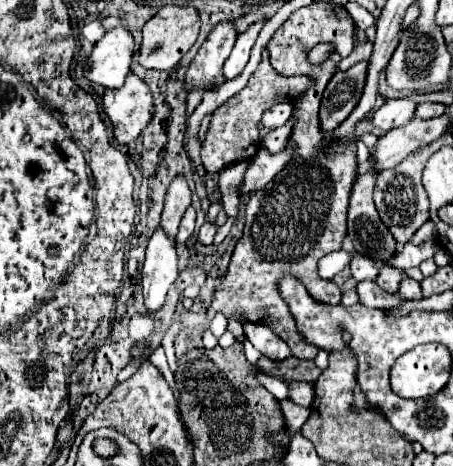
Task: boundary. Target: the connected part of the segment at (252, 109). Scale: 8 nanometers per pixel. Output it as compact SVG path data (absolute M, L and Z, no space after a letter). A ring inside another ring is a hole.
M262 50L262 60L254 74L250 76L246 88L242 88L238 94L234 94L222 108L218 108L212 118L206 132L206 138L200 148L202 164L208 174L220 172L224 166L250 160L254 152L258 152L258 124L262 118L262 112L274 106L276 102L296 102L308 88L314 86L314 80L308 76L282 76L278 74L268 60L268 50Z

